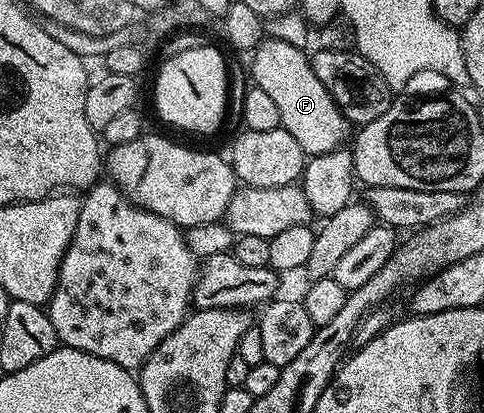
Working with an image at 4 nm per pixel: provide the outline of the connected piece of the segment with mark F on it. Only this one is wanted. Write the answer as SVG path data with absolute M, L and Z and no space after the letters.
M266 37L257 50L252 52L253 79L259 89L265 90L279 109L281 126L304 149L306 156L312 157L331 153L350 138L351 124L341 111L341 106L327 93L323 81L315 77L312 58L304 50L286 41Z

